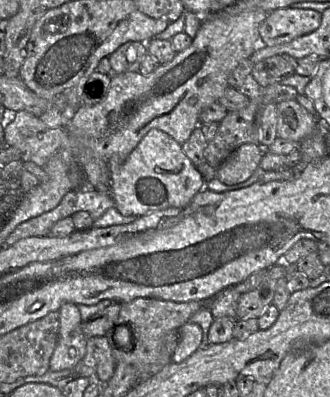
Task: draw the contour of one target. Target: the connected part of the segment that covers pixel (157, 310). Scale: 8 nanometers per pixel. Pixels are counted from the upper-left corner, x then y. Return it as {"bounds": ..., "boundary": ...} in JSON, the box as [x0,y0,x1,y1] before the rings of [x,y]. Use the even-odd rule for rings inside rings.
{"bounds":[107,297,209,381],"boundary":[[[139,297],[130,302],[122,303],[119,315],[107,336],[110,340],[113,357],[116,363],[126,363],[137,371],[137,381],[147,379],[162,370],[172,361],[172,355],[164,345],[166,335],[177,331],[190,317],[209,302],[189,301],[174,302],[158,298]],[[119,325],[130,327],[134,337],[134,347],[131,351],[124,351],[113,341],[114,330]]]}

